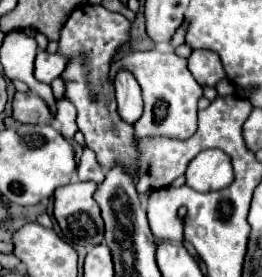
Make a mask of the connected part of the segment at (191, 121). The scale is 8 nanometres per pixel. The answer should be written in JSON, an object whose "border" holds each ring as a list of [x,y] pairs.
{"border":[[[134,52],[122,60],[111,63],[109,78],[114,80],[118,70],[126,68],[134,74],[142,88],[142,100],[144,100],[144,112],[134,122],[134,134],[136,138],[142,136],[170,136],[170,138],[188,138],[196,132],[196,102],[202,96],[200,84],[192,78],[186,58],[180,58],[174,52]]]}

